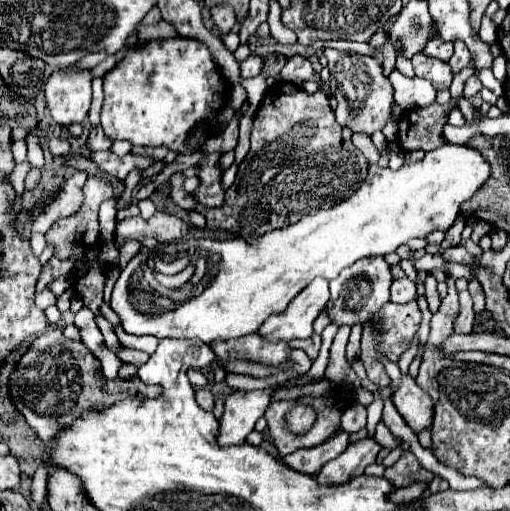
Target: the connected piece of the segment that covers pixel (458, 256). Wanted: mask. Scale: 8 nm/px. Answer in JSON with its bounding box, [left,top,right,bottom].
[442,246,474,264]

